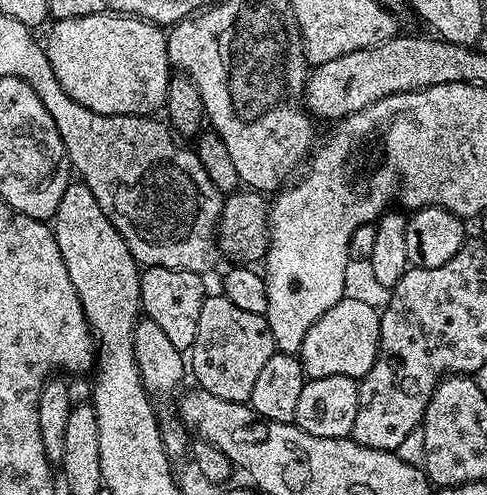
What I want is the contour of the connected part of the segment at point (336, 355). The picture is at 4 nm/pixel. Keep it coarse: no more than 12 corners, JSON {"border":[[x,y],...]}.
{"border":[[344,298],[301,342],[304,377],[369,374],[379,312]]}

